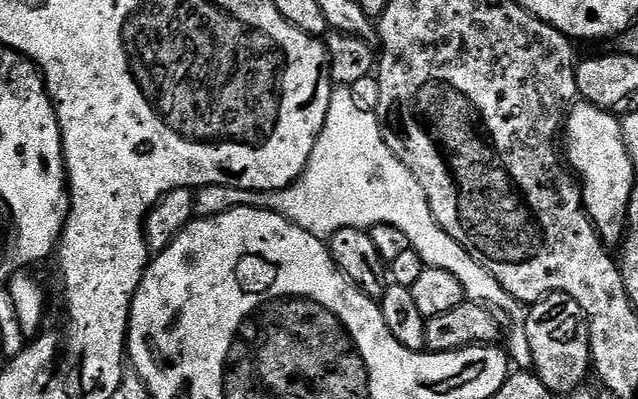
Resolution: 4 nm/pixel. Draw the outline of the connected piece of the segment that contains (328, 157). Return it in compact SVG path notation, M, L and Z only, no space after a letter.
M347 87L332 88L325 127L309 155L305 171L293 184L276 189L274 193L255 193L252 189L234 189L228 185L204 185L193 197L194 216L216 217L230 209L250 205L252 209L280 213L320 239L330 239L342 229L367 231L373 225L392 225L406 235L408 246L421 255L424 266L449 271L449 275L457 277L466 300L477 301L495 311L516 308L515 298L504 291L495 276L439 226L421 183L417 183L413 171L409 171L385 143L378 116L372 110L370 113L362 109L349 90Z

